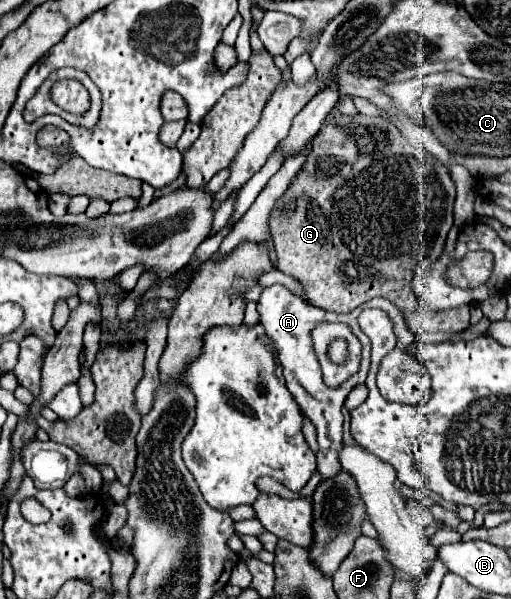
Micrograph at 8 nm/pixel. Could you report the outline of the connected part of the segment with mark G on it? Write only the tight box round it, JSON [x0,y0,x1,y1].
[270,115,470,333]

